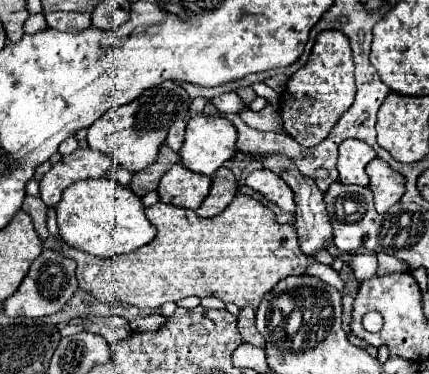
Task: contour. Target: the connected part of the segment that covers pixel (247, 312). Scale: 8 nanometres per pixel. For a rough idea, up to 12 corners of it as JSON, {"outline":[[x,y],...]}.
{"outline":[[240,309],[238,331],[246,343],[264,347],[254,309]]}

